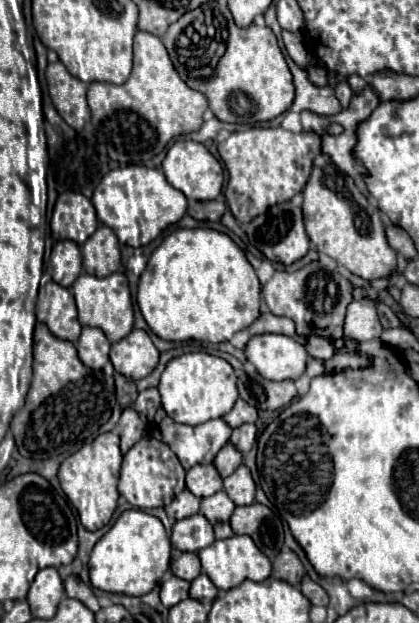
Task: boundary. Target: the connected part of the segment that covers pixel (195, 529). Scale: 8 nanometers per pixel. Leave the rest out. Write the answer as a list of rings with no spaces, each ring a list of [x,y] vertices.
[[[200,513],[180,519],[172,527],[172,547],[176,547],[182,553],[196,553],[204,549],[206,545],[214,543],[212,525],[208,519]]]

